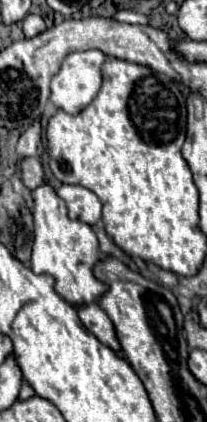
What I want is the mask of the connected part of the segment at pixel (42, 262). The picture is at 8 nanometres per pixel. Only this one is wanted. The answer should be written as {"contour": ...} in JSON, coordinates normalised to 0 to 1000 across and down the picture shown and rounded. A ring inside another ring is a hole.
{"contour":[[[203,436],[155,450],[164,474],[164,583],[145,635],[174,649],[242,649],[271,659],[271,692],[338,720],[425,725],[435,716],[473,716],[493,697],[512,697],[512,673],[454,659],[454,626],[483,616],[473,564],[444,540],[386,521],[338,521],[319,507],[319,488],[271,455]]]}

